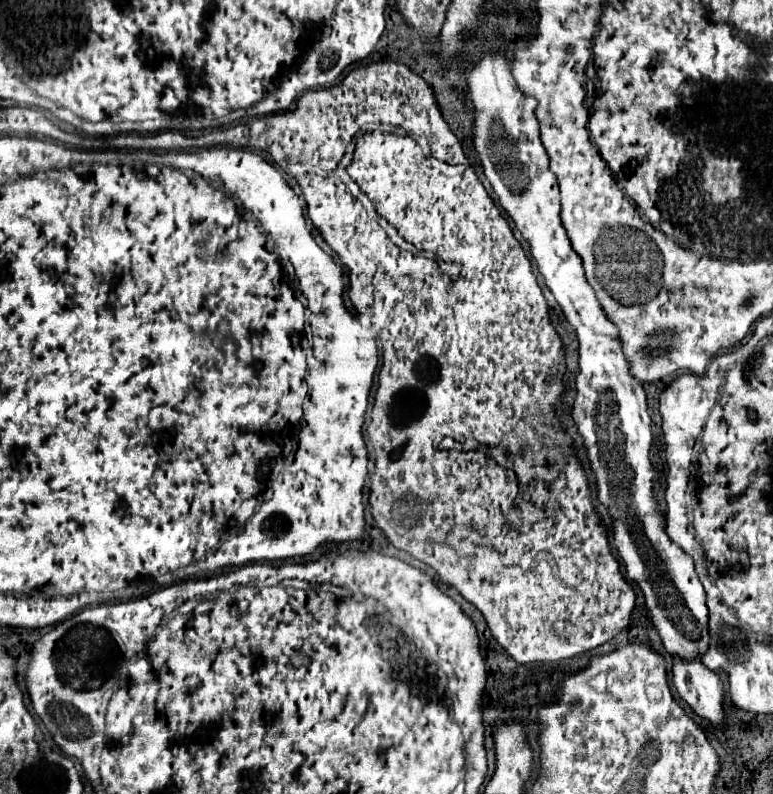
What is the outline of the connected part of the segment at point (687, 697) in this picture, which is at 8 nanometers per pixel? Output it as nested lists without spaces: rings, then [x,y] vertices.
[[[673,657],[673,683],[681,699],[703,719],[717,727],[725,727],[723,711],[723,683],[717,673],[707,669],[703,663],[683,661]]]

